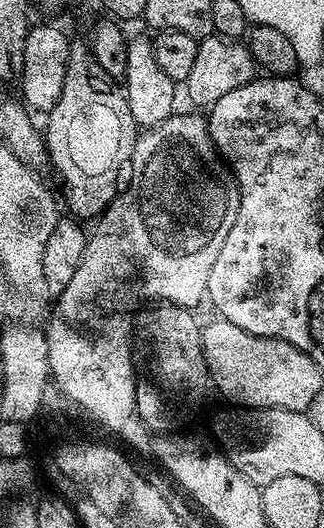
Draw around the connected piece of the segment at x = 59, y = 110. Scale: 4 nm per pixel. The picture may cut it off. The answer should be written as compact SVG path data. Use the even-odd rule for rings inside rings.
M72 44L61 99L57 99L45 117L45 144L49 165L63 180L63 193L71 212L68 214L75 219L95 219L107 210L120 188L119 172L122 169L124 172L133 155L137 126L126 96L122 92L115 93L115 85L116 82L91 54L90 44Z

